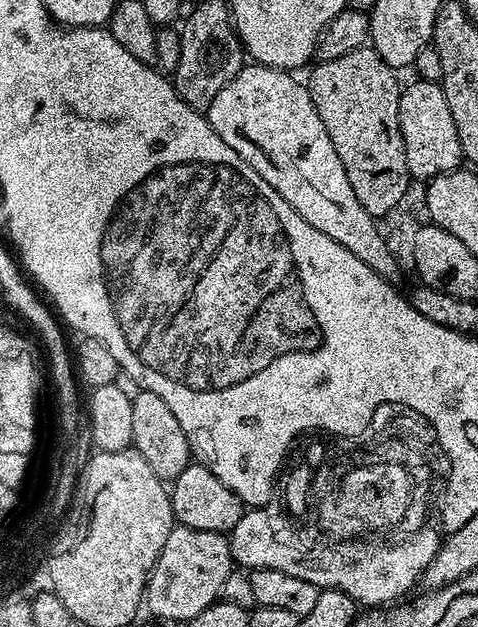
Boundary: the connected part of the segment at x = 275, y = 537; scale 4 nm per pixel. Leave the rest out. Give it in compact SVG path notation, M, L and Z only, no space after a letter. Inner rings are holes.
M263 507L246 510L239 525L228 532L227 538L233 562L238 568L254 571L279 569L291 577L299 577L299 581L311 581L311 585L318 589L339 589L357 604L369 609L392 604L389 603L392 599L407 594L416 583L420 584L442 540L442 537L427 533L403 548L396 548L394 552L371 550L357 555L347 549L328 551L317 536L294 533L293 527L278 514L278 510Z

